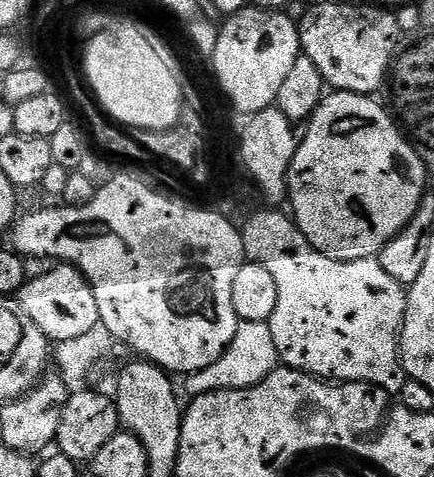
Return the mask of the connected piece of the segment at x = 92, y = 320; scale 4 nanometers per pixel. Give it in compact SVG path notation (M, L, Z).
M71 264L52 265L43 276L26 282L19 289L17 301L20 308L41 328L48 343L56 344L61 341L76 341L87 335L94 335L100 325L97 300L79 270Z

